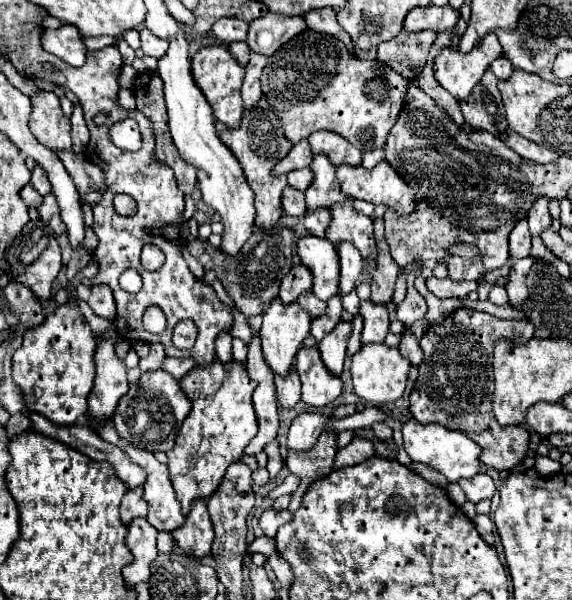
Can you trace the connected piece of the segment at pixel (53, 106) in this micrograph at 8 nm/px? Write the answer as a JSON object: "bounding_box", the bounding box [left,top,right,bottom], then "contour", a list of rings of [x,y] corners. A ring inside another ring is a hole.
{"bounding_box":[28,89,72,151],"contour":[[[34,89],[30,93],[30,101],[32,101],[32,113],[28,125],[32,135],[52,151],[72,149],[70,121],[68,117],[64,117],[58,97],[54,93]]]}

